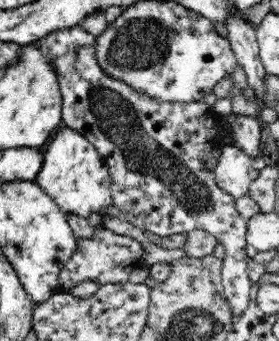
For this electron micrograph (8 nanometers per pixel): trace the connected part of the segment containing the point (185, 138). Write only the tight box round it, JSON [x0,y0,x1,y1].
[34,26,252,322]

